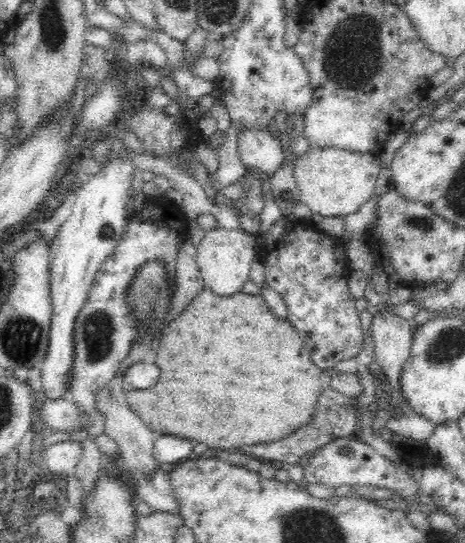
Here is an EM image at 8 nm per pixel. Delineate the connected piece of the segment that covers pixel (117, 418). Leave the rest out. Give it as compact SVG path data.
M107 386L97 389L94 397L96 411L100 410L105 416L104 432L117 443L120 450L118 466L133 473L135 479L143 478L145 475L159 469L161 462L158 462L152 453L157 435L141 422L139 415L135 414L131 407L118 404Z

